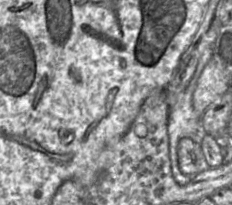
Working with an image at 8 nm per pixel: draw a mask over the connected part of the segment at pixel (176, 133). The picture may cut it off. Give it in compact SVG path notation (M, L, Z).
M207 49L201 56L196 71L188 84L187 88L181 94L177 102L169 108L168 112L168 137L169 137L169 158L174 180L180 185L186 185L193 176L188 176L181 172L178 163L178 144L184 138L196 139L198 134L201 137L206 135L203 131L201 117L199 117L193 108L193 93L197 81L206 66L213 59L212 49Z

